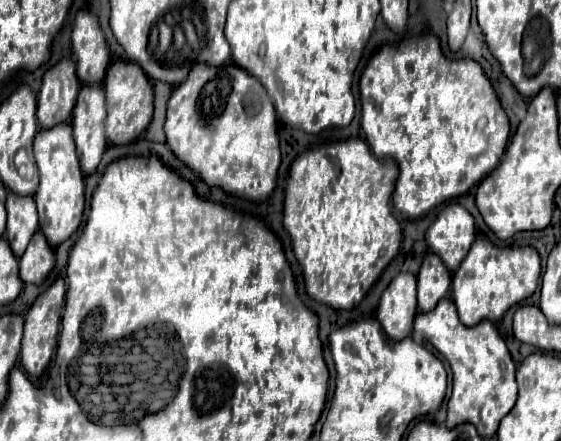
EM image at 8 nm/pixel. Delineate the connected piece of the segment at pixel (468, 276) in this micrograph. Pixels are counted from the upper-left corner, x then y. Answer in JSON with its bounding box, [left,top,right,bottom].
[453,238,541,326]

